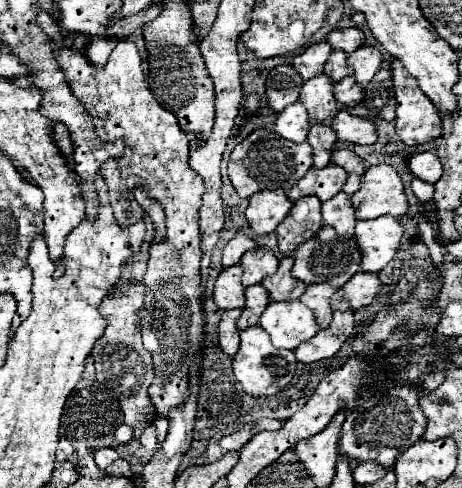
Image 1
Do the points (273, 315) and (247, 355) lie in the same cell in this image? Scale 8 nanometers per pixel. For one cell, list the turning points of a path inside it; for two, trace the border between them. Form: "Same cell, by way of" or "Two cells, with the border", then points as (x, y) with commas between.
Two cells, with the border (259, 325), (262, 328), (264, 328), (264, 330), (270, 335), (272, 344), (276, 348), (290, 349), (294, 351)

